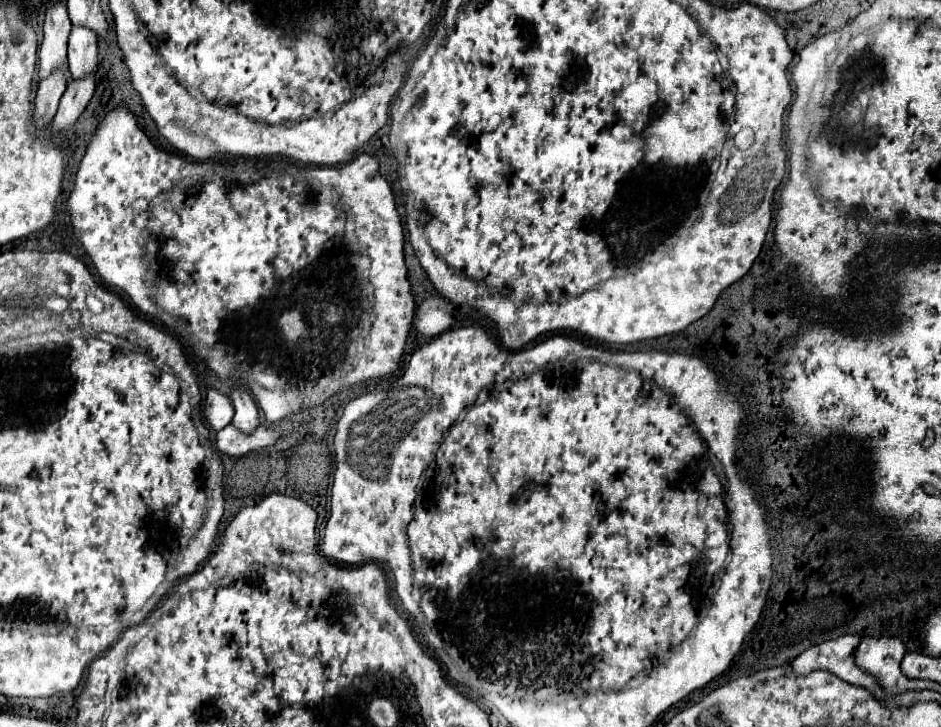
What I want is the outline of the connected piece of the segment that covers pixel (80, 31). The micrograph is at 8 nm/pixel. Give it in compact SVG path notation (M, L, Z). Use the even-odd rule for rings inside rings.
M73 27L69 37L69 71L73 79L97 71L97 35L87 27Z

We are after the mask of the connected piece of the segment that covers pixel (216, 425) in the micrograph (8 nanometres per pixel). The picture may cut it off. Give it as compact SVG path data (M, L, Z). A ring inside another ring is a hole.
M211 389L205 397L205 403L203 403L203 413L205 413L205 419L207 423L211 425L213 431L219 431L223 427L227 427L233 419L233 405L231 405L231 399L227 395L223 395L221 391L215 391Z

